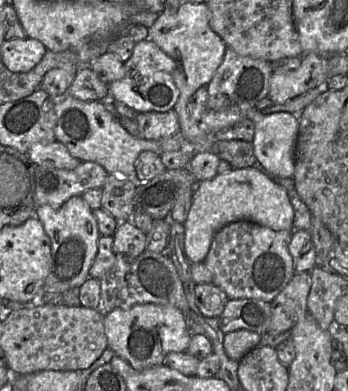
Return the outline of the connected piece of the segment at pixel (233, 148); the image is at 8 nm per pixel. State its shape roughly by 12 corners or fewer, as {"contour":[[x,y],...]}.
{"contour":[[215,141],[209,150],[232,168],[255,168],[272,180],[252,143]]}

